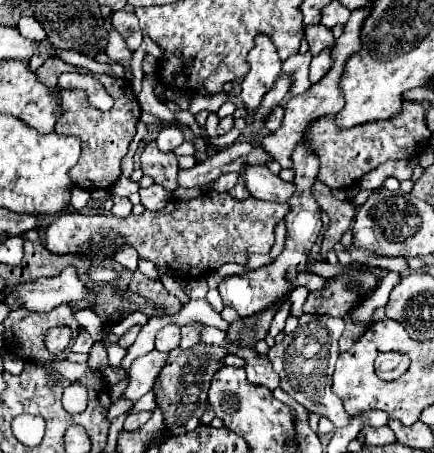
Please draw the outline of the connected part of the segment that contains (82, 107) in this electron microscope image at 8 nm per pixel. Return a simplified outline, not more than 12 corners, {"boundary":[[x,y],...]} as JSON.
{"boundary":[[93,75],[115,99],[109,111],[61,89],[55,133],[83,151],[69,171],[81,189],[109,189],[139,123],[123,77]]}

